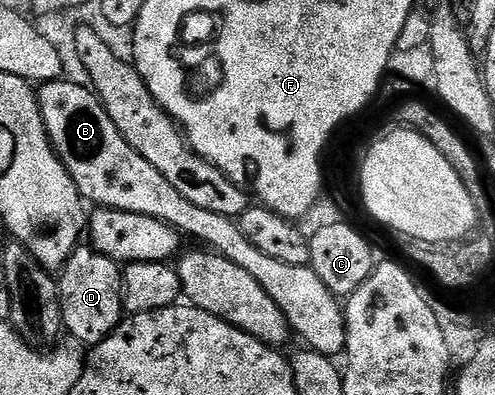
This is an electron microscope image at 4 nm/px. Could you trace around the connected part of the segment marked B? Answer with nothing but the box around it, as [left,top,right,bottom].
[37,78,347,358]

